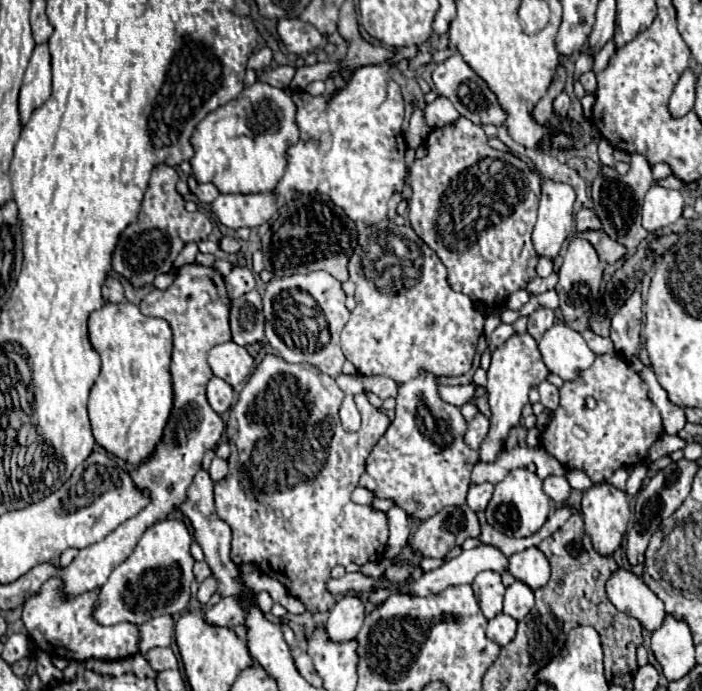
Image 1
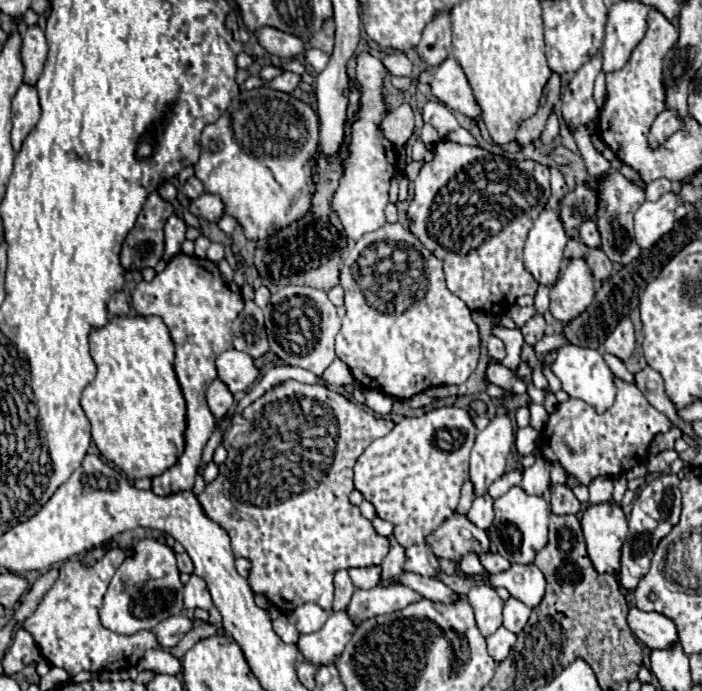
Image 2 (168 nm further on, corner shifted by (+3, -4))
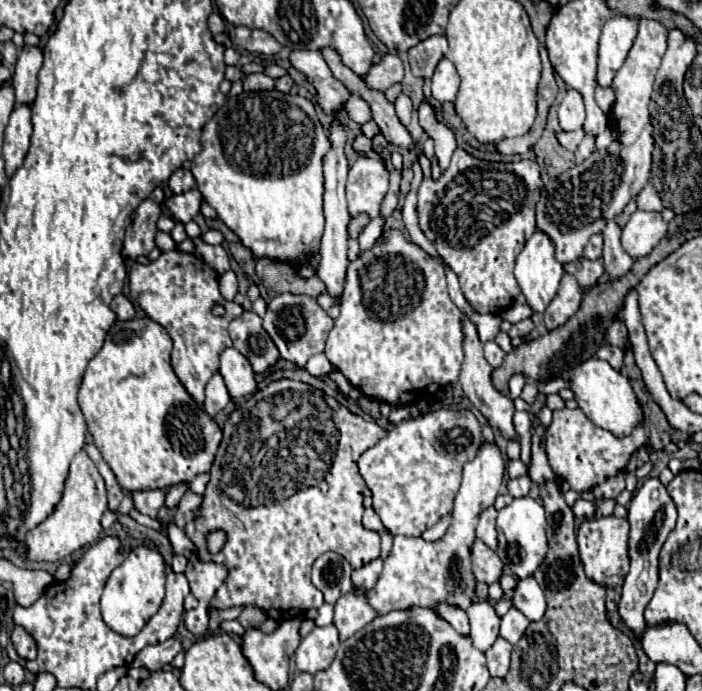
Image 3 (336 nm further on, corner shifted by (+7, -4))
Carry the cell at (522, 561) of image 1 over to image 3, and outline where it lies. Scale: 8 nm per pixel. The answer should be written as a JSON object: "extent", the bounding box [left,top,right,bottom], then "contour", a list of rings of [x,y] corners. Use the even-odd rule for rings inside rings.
{"extent":[512,577,546,621],"contour":[[[524,577],[516,581],[512,603],[516,609],[520,609],[530,621],[538,621],[544,615],[546,601],[540,585],[534,577]]]}

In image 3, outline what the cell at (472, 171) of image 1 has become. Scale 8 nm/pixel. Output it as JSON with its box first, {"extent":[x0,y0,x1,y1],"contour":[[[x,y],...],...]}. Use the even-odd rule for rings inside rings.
{"extent":[418,149,542,313],"contour":[[[456,149],[440,179],[424,177],[418,187],[418,225],[422,233],[434,243],[440,261],[450,267],[458,279],[466,301],[478,313],[502,313],[522,293],[514,277],[514,261],[524,241],[536,229],[536,203],[542,191],[540,165],[536,161],[518,163],[484,163],[464,149]]]}

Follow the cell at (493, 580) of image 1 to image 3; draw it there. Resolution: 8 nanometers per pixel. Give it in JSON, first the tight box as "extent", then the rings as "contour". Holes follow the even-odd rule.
{"extent":[466,601,500,651],"contour":[[[472,601],[466,613],[470,619],[472,643],[476,645],[476,649],[486,651],[496,641],[500,627],[500,617],[496,615],[494,605],[490,601]]]}

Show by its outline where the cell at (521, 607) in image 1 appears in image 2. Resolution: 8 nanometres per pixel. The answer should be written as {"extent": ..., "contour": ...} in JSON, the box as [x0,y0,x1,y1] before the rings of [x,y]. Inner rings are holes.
{"extent":[504,597,532,633],"contour":[[[510,597],[504,603],[504,627],[512,633],[520,633],[524,629],[524,625],[528,623],[532,609],[528,609],[522,601]]]}

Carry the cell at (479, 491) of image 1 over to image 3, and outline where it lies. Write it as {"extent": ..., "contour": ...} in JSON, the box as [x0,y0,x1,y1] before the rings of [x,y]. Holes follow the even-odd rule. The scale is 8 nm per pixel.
{"extent":[476,507,496,549],"contour":[[[494,507],[482,509],[476,525],[476,537],[482,539],[490,549],[496,549],[496,509]]]}

